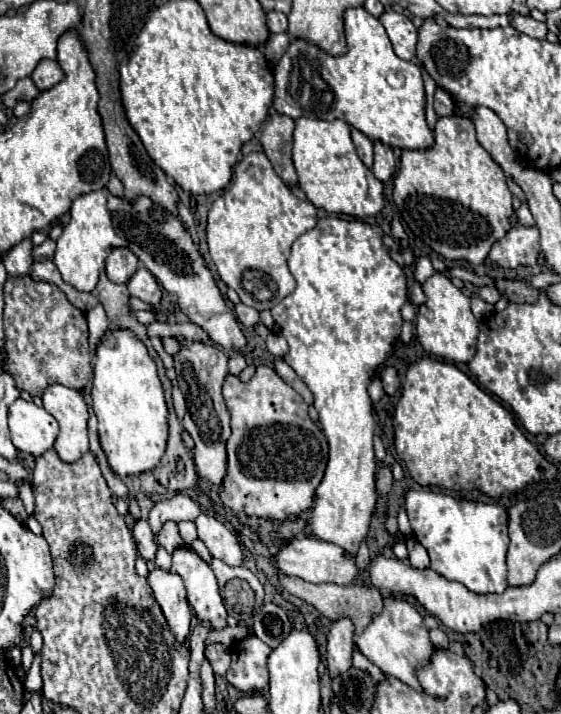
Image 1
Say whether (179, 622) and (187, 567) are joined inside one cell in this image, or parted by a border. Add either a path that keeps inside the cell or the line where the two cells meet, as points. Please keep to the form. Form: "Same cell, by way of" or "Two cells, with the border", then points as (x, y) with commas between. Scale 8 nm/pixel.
Two cells, with the border (170, 569), (171, 572), (174, 572), (176, 575), (181, 575), (181, 578), (184, 580), (184, 585), (187, 593), (187, 600), (194, 614), (194, 621)

